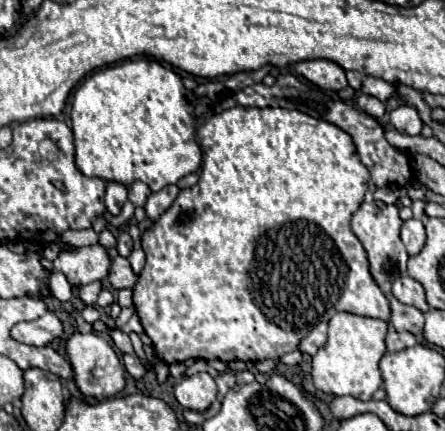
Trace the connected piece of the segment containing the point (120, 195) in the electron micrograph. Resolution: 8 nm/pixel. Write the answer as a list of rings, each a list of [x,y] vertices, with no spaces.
[[[110,181],[110,183],[106,185],[106,199],[104,199],[104,203],[106,203],[106,209],[108,209],[112,215],[118,215],[118,213],[120,213],[120,209],[122,209],[122,205],[124,205],[126,199],[128,199],[128,189],[126,189],[126,185],[114,183],[114,181]]]

